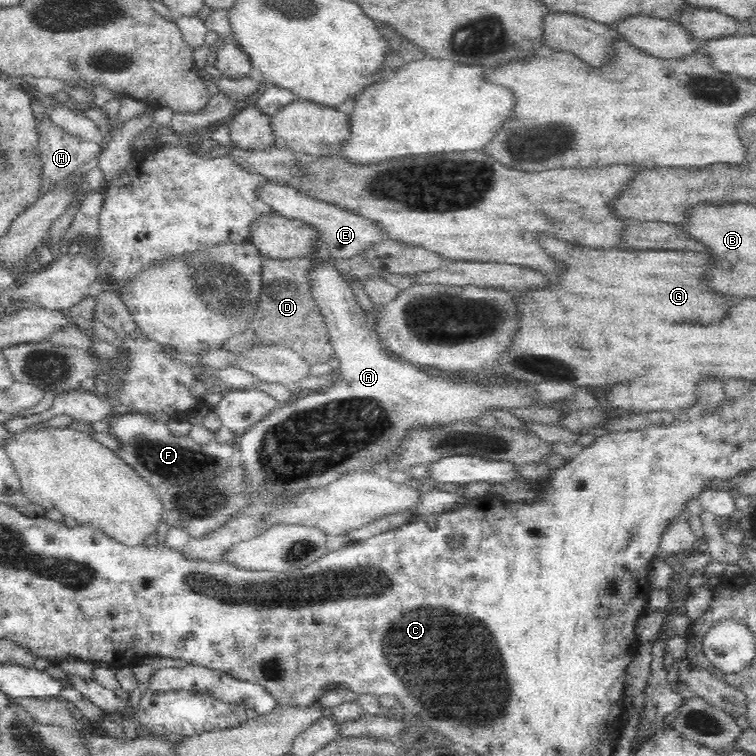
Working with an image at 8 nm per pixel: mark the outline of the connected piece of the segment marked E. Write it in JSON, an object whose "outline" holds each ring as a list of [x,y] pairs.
{"outline":[[[271,181],[270,184],[264,186],[262,197],[265,202],[275,208],[275,212],[278,215],[303,220],[317,228],[322,244],[325,247],[325,252],[330,258],[353,258],[373,247],[384,238],[379,226],[374,221],[360,217],[350,210],[342,210],[339,206],[332,206],[330,203],[310,198],[310,195],[303,195],[301,192],[294,190],[294,187],[282,186]]]}

